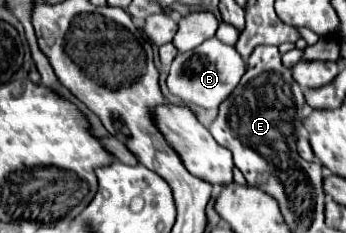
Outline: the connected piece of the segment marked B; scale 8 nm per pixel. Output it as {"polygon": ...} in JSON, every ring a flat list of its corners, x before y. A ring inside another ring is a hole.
{"polygon":[[210,38,192,52,182,52,174,58,170,74,166,78,166,86,170,94,180,98,182,102,216,110,222,104,222,100,230,96,230,92,236,88,244,72,246,72,246,62,238,54,238,50,234,46,222,44,218,38]]}

